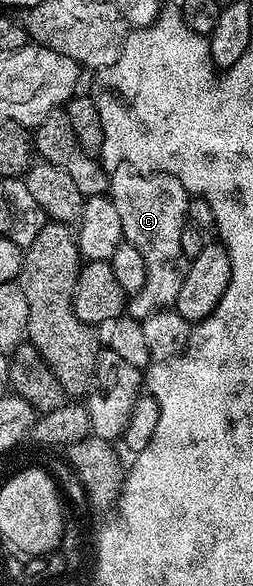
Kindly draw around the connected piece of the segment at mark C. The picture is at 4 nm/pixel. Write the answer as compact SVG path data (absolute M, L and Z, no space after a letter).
M118 164L109 172L109 195L113 206L117 206L117 214L121 217L121 230L126 243L141 254L145 260L145 286L141 290L130 293L125 305L126 315L142 322L158 312L168 311L177 302L177 293L181 290L181 282L185 282L185 274L189 263L188 257L181 250L181 234L188 227L187 205L189 194L177 178L166 176L164 172L138 172L128 164Z

